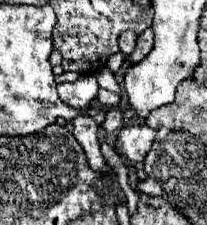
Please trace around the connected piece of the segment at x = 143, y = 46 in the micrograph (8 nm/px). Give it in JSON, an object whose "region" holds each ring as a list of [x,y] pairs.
{"region":[[[145,29],[139,37],[137,37],[137,47],[133,49],[133,53],[127,55],[125,63],[127,65],[135,65],[137,61],[145,59],[145,55],[153,49],[153,31],[151,29]]]}

